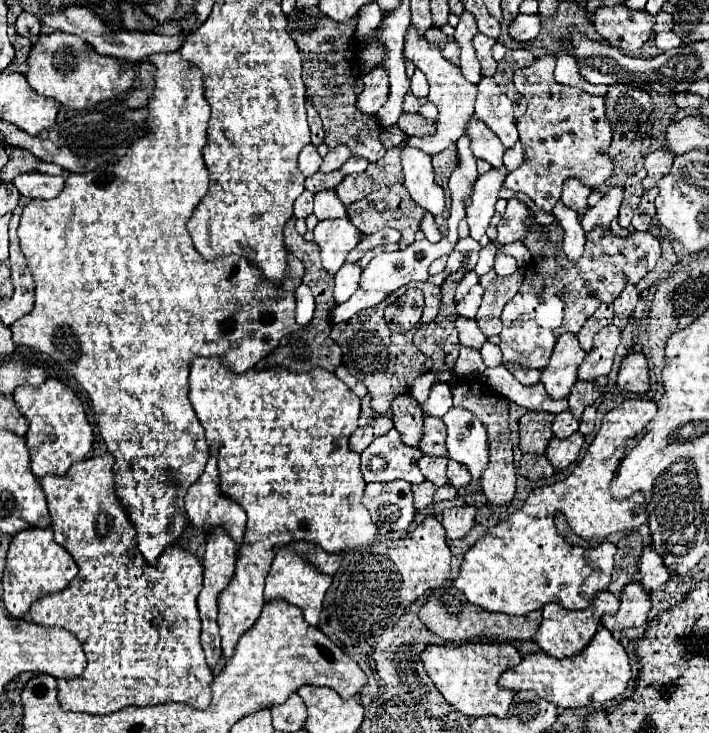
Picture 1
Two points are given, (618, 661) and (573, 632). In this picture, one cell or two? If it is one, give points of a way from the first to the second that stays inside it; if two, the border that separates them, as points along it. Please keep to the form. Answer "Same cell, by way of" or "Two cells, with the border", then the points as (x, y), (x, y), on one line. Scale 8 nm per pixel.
Two cells, with the border (542, 651), (556, 658), (575, 656), (588, 646), (601, 625)

